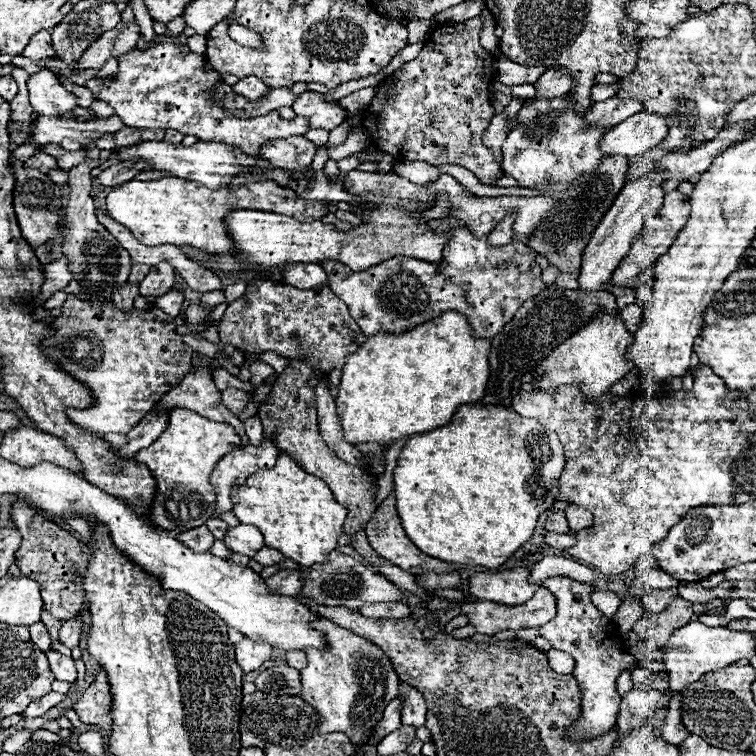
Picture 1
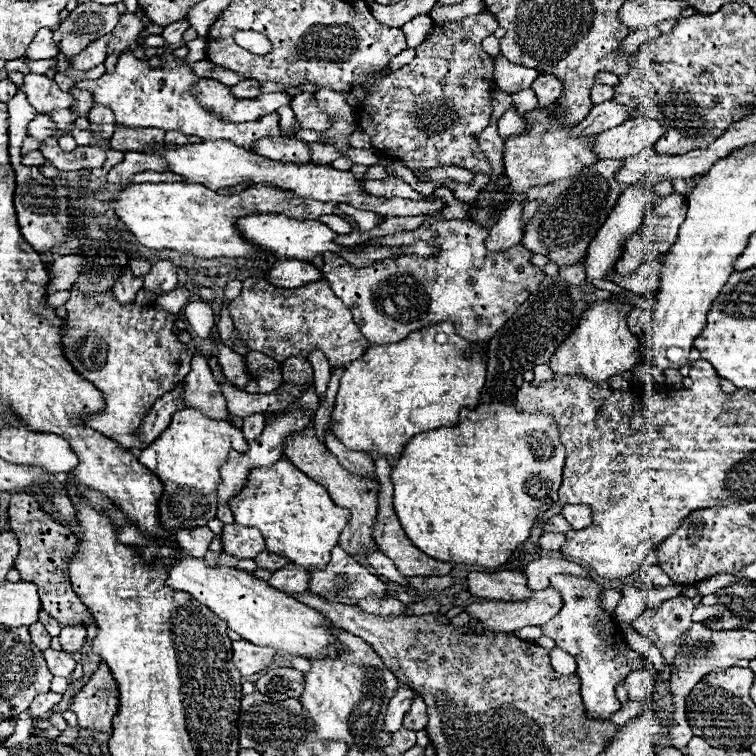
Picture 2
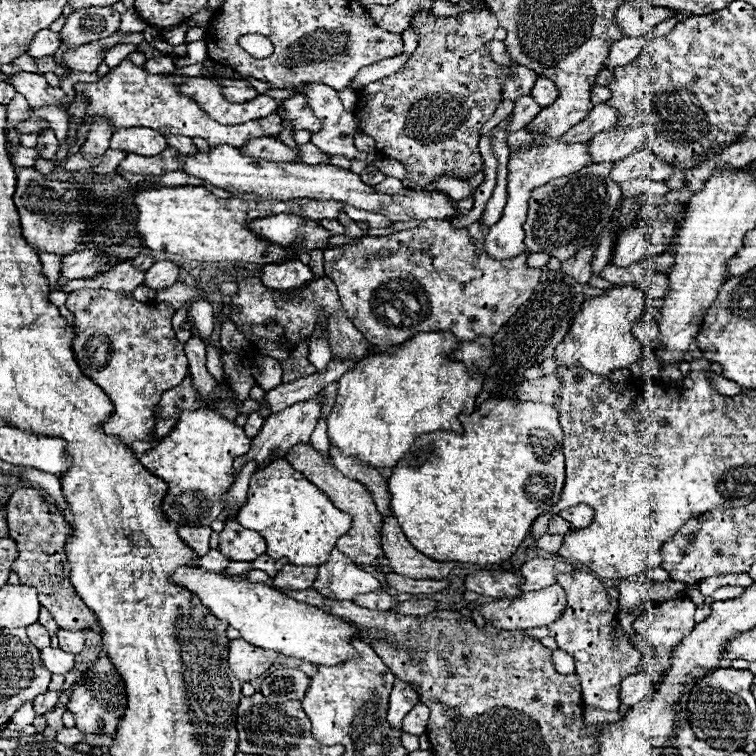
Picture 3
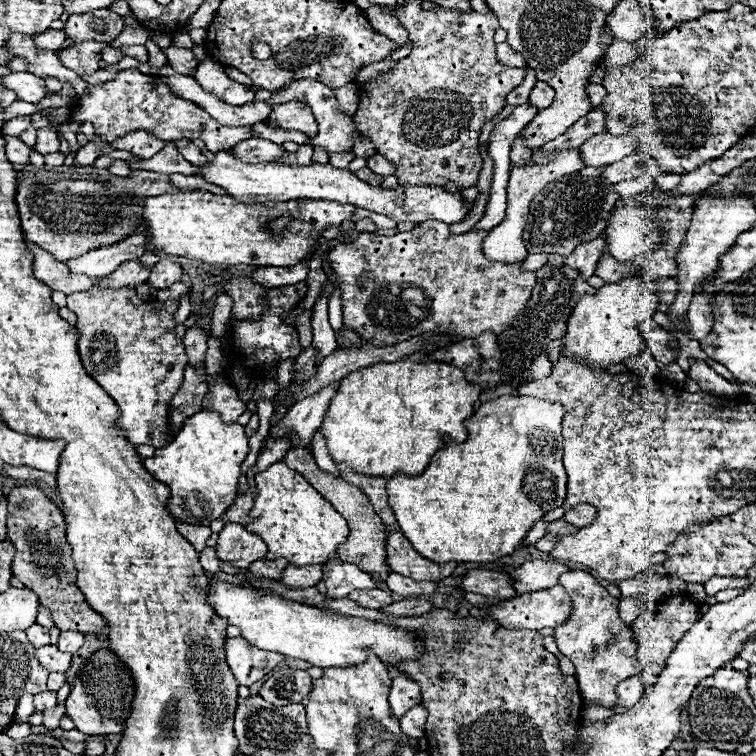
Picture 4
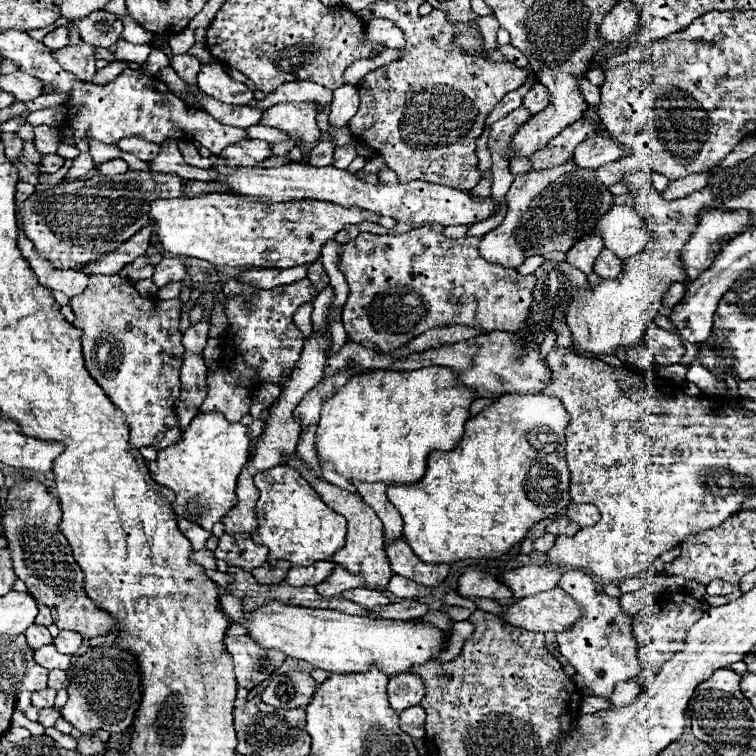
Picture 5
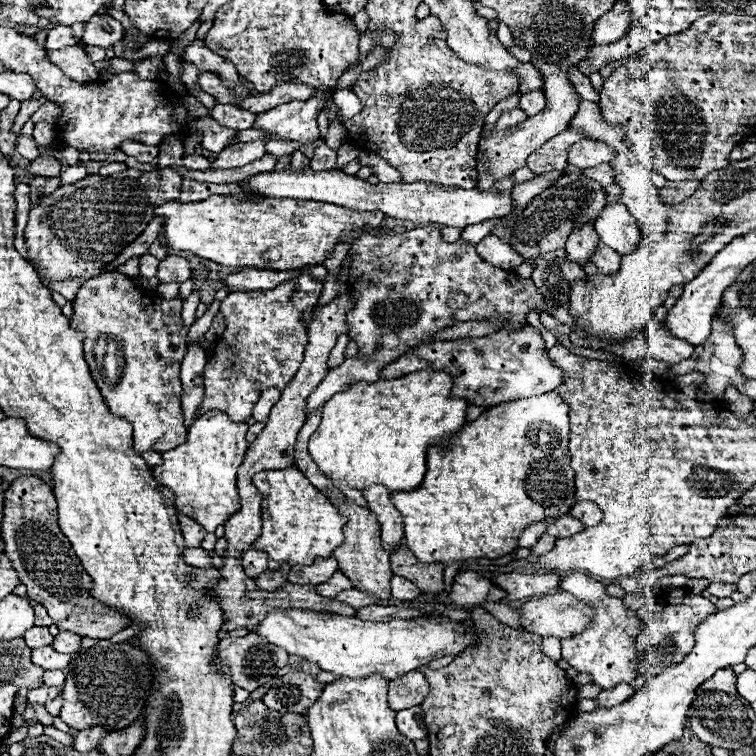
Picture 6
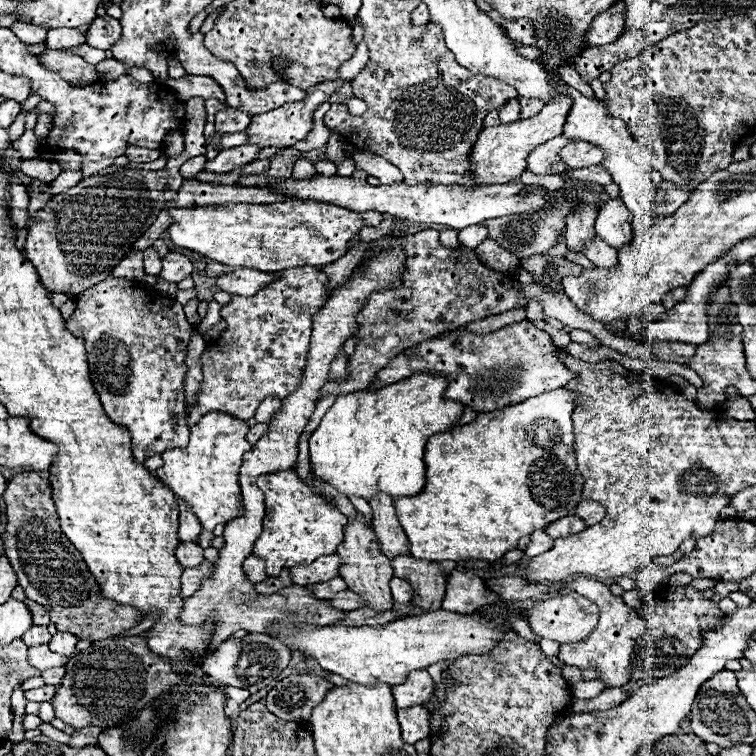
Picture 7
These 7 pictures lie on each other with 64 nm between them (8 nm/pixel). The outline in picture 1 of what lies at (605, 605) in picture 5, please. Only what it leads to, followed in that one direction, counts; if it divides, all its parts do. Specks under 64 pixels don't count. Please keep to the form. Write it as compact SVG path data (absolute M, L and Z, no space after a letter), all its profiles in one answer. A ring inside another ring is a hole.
M552 576L552 578L544 580L542 588L546 588L548 592L554 594L556 616L540 628L540 636L546 638L554 650L568 652L576 660L572 676L576 678L578 688L580 688L582 714L566 730L568 738L572 742L600 738L616 726L616 718L618 718L618 710L620 710L620 694L616 692L616 678L626 668L636 668L636 664L634 664L636 658L626 650L624 644L604 646L604 642L612 638L612 632L616 636L616 630L612 628L610 618L606 618L590 602L590 592L596 590L592 584L582 584L582 582L566 578L566 576Z

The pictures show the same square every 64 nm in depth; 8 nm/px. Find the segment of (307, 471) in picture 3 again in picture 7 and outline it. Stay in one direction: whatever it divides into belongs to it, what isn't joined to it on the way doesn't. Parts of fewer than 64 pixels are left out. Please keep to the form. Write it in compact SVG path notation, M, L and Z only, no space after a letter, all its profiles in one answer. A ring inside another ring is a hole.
M360 512L356 514L356 520L346 524L344 542L340 544L340 548L336 548L336 554L342 558L340 576L346 580L348 590L358 592L366 600L366 606L374 610L390 610L392 594L388 584L392 578L392 566L390 566L390 560L380 552L380 544L374 534L374 528L366 522L366 518Z

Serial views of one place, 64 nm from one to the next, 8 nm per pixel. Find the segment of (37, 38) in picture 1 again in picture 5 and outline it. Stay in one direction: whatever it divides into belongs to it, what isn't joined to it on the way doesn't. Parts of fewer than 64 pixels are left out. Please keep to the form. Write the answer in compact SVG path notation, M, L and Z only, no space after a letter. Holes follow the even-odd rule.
M60 26L60 28L52 30L52 32L48 32L40 42L44 46L48 46L52 52L56 52L56 50L68 46L68 28L66 26Z

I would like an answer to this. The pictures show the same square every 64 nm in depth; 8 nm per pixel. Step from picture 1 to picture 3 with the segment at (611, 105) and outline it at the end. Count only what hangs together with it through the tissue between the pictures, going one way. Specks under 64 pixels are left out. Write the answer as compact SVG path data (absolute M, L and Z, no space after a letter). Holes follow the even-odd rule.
M596 104L592 108L592 112L580 124L570 128L560 140L568 142L568 144L572 144L572 142L588 142L590 136L594 136L594 134L598 134L602 130L614 128L616 122L618 122L618 114L616 114L616 110L612 106Z

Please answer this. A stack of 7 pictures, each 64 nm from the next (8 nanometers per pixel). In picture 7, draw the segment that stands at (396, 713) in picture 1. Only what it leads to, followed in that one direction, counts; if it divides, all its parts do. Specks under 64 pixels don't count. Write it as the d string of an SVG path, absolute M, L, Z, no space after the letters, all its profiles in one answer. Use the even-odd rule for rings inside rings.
M414 670L408 674L406 682L392 686L394 708L404 710L410 706L420 706L430 700L434 692L434 682L426 670Z

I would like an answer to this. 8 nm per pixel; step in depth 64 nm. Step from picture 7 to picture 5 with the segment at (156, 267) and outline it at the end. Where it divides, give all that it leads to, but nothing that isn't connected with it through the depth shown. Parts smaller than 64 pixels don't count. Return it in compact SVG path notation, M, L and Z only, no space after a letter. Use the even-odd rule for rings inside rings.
M140 256L138 260L126 264L126 266L118 272L118 276L120 276L122 280L128 280L128 282L146 280L146 278L150 278L152 274L154 274L154 266L148 262L146 256Z

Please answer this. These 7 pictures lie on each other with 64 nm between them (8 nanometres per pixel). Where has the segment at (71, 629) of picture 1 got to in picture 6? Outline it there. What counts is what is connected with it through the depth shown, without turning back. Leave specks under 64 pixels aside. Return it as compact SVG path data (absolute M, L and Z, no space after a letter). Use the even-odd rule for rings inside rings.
M60 632L56 638L54 638L54 642L52 642L52 648L56 650L56 652L62 652L62 654L74 654L74 652L78 652L78 648L80 648L80 636L78 634L74 634L74 632Z

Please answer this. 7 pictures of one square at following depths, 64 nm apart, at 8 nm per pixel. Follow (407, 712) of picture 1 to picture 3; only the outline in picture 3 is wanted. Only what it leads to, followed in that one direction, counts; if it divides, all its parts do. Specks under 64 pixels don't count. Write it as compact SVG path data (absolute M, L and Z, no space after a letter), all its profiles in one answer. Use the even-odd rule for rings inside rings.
M418 702L418 704L406 714L406 718L404 718L404 722L402 722L402 732L420 736L420 734L424 734L424 730L426 730L426 722L428 722L428 708L426 708L426 704Z

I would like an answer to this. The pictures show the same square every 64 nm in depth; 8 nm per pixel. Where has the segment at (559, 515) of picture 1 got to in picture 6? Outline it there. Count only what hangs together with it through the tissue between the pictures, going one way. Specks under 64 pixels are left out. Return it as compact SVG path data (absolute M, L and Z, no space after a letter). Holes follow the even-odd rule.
M564 514L564 516L560 516L554 524L548 526L546 534L554 536L554 538L566 538L566 536L574 536L574 534L582 532L582 528L584 528L584 526L582 526L580 520L574 520L570 514Z

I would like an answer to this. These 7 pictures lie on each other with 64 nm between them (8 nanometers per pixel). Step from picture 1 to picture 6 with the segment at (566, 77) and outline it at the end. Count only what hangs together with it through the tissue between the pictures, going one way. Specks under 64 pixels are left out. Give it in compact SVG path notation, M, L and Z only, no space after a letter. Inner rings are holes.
M532 90L532 92L526 92L526 94L520 96L520 108L528 116L534 116L534 114L542 112L544 106L546 106L546 98L544 98L542 90Z

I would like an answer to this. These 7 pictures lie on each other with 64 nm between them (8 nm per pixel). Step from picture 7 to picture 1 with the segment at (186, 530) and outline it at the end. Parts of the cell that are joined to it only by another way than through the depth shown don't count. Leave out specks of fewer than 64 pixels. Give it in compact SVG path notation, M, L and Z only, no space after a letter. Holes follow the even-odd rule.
M200 526L200 528L192 528L190 532L178 534L178 540L182 540L194 552L206 552L212 548L216 538L212 536L212 532L206 526Z

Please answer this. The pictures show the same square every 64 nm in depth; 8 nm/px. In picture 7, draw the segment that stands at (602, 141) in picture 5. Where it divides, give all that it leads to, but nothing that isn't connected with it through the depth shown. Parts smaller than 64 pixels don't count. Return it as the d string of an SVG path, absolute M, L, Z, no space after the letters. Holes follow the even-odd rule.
M570 142L566 148L562 148L560 156L568 168L586 168L602 164L606 152L602 152L602 148L596 148L590 142Z

